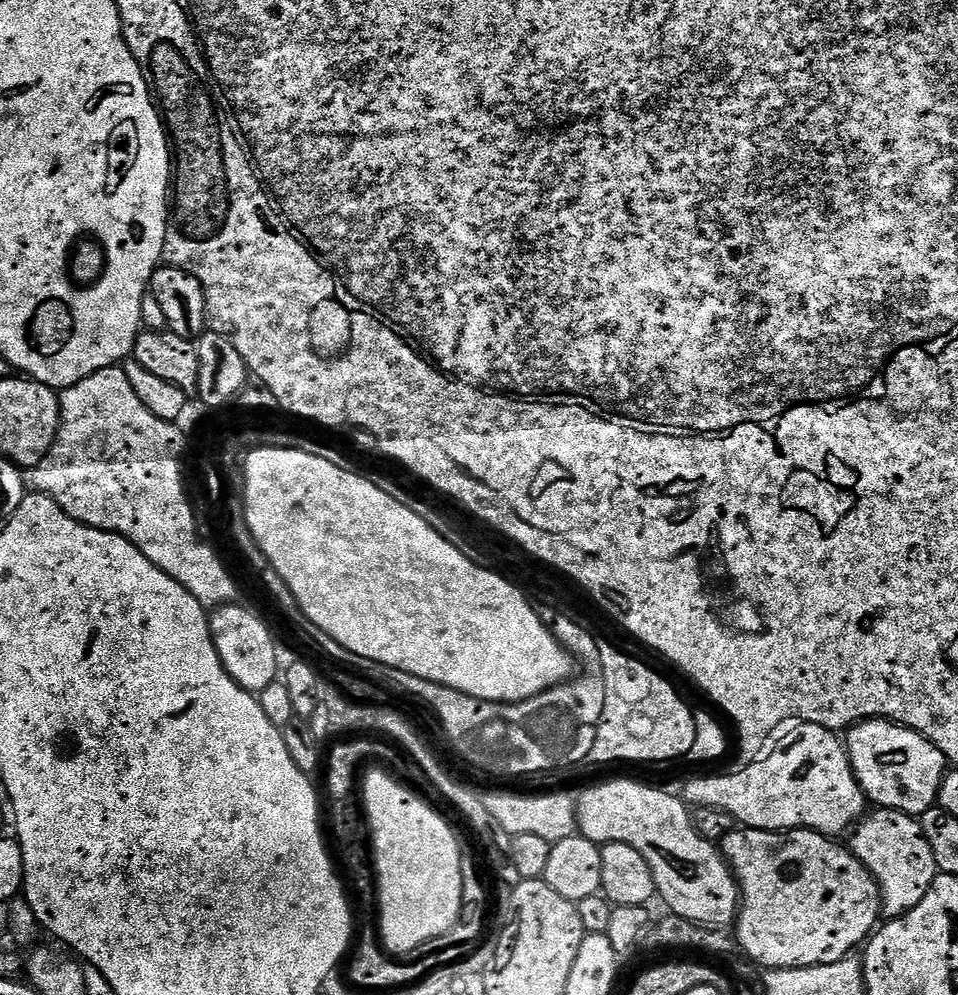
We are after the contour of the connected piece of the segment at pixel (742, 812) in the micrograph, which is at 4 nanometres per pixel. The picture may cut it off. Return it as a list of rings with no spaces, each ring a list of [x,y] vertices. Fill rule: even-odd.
[[[800,722],[795,728],[798,735],[790,739],[785,748],[778,748],[772,753],[769,751],[755,764],[737,767],[737,772],[728,772],[725,776],[696,776],[693,780],[686,781],[684,792],[682,791],[684,803],[697,809],[713,808],[714,811],[724,811],[733,817],[737,825],[745,828],[761,828],[767,832],[808,828],[811,832],[820,832],[829,838],[840,838],[866,812],[866,797],[856,781],[845,741],[841,737],[839,740],[835,731],[817,724]]]

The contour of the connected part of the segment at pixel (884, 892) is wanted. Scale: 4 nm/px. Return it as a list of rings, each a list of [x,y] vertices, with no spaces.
[[[876,810],[865,815],[851,833],[850,851],[870,870],[880,888],[882,912],[885,917],[905,916],[926,898],[936,881],[938,869],[930,843],[923,834],[919,819],[905,812]]]

